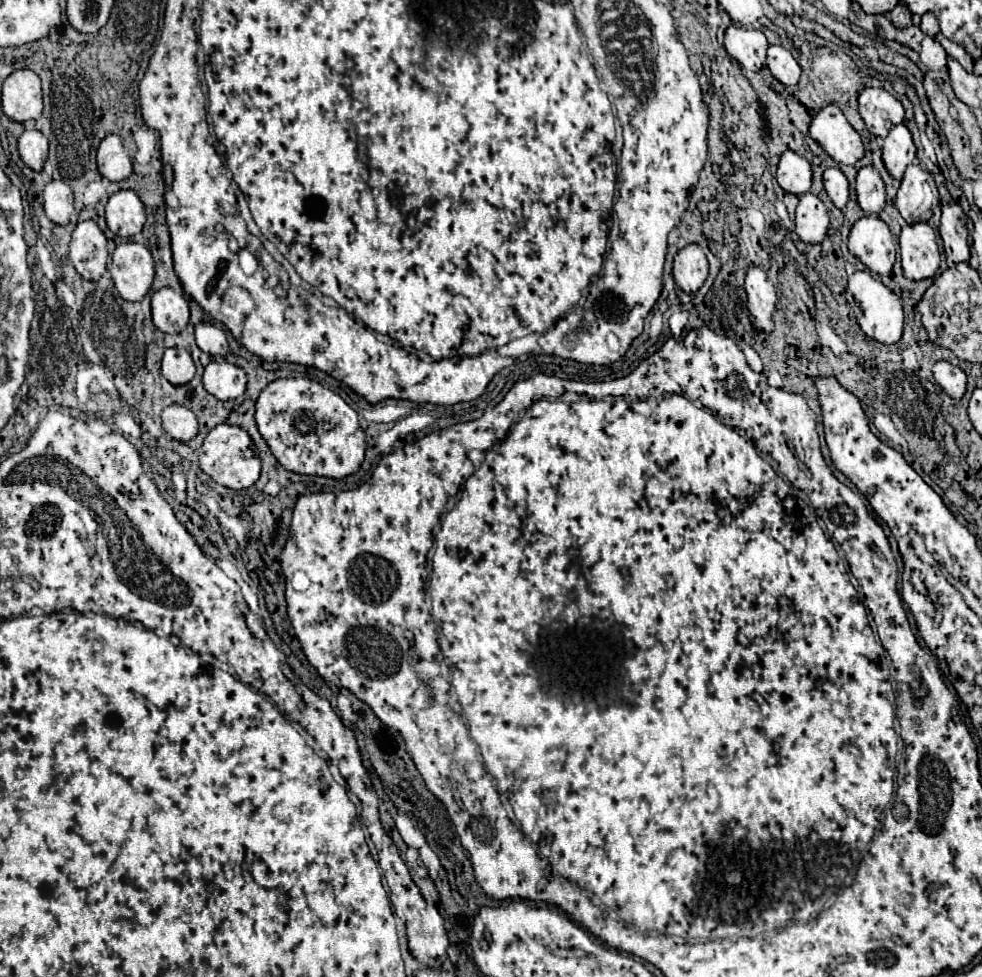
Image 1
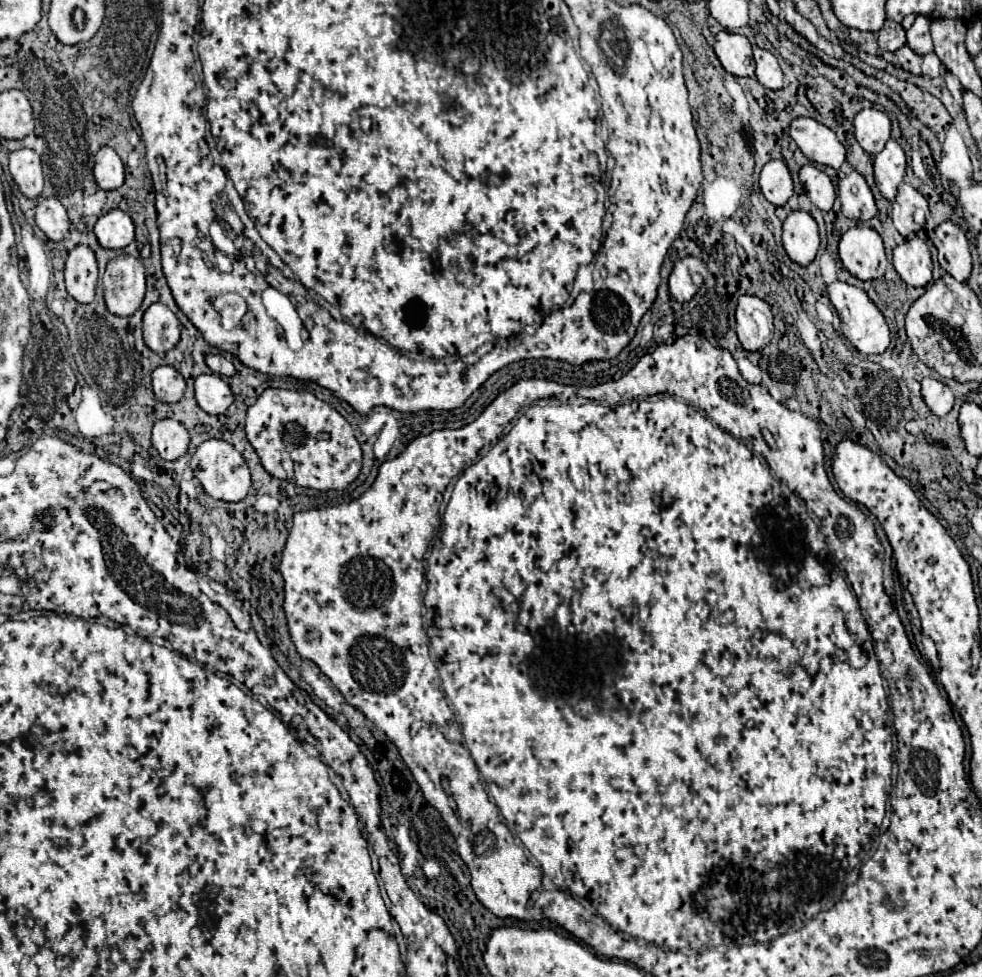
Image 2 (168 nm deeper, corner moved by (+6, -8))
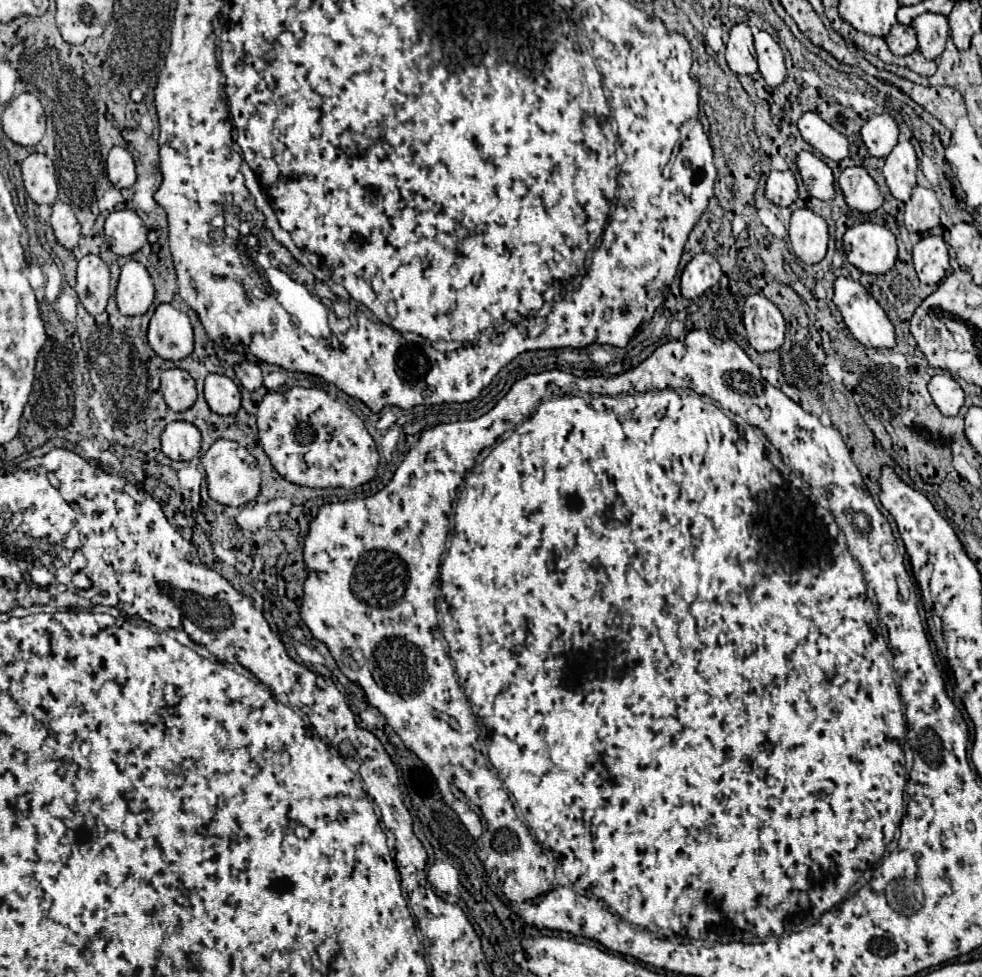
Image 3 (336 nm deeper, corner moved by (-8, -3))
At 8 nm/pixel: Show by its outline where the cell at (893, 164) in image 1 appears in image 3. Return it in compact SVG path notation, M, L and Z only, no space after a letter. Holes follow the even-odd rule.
M901 138L899 144L891 150L891 154L885 158L883 176L891 194L897 200L907 202L911 198L917 176L917 156L907 138Z

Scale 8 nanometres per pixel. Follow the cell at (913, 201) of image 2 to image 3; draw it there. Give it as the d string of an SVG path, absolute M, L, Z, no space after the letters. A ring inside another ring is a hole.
M917 186L905 206L905 228L909 232L927 232L939 224L939 212L941 204L935 198L935 192Z

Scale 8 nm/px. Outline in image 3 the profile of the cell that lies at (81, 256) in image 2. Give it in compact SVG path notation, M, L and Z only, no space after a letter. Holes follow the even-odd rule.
M89 254L77 266L77 296L89 314L101 314L109 300L109 268L107 264Z

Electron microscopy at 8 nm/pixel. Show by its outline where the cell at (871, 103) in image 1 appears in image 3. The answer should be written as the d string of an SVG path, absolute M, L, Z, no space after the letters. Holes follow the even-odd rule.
M889 114L873 116L861 128L861 140L867 146L869 154L875 158L885 158L897 144L899 128Z

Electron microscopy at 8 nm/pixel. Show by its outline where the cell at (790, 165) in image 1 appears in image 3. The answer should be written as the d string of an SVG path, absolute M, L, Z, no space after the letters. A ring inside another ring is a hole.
M771 172L765 184L765 198L771 200L775 206L791 206L797 200L797 182L795 176L785 172Z

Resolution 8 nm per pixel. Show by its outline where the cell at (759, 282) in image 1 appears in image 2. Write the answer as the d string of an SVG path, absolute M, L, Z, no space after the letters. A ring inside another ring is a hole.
M743 295L737 303L737 335L747 351L761 351L765 347L765 339L771 339L773 333L773 315L769 305L755 297Z

